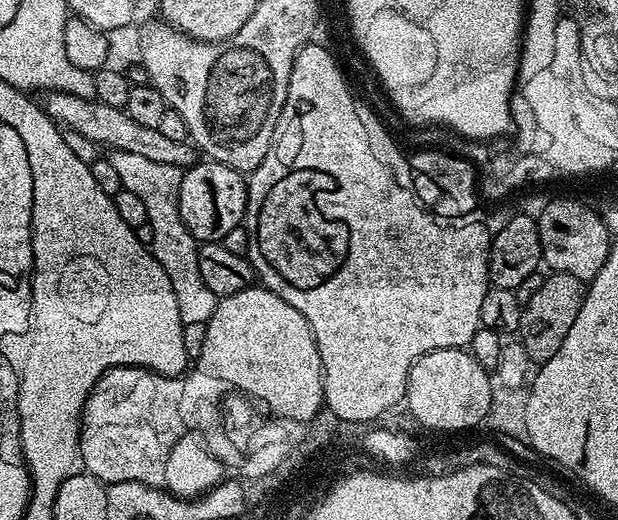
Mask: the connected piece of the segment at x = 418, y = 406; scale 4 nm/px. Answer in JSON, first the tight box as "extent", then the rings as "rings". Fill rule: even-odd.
{"extent":[406,348,494,432],"rings":[[[447,348],[434,350],[416,360],[416,365],[408,375],[408,391],[406,405],[412,411],[412,416],[420,424],[433,428],[436,432],[460,432],[463,428],[472,428],[476,423],[483,421],[488,415],[494,384],[488,381],[489,369],[478,366],[472,357],[471,351],[463,348]]]}

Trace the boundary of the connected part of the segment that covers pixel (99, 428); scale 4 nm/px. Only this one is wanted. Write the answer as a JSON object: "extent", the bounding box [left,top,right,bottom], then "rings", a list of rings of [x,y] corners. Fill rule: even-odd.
{"extent":[78,366,182,486],"rings":[[[136,366],[108,369],[93,386],[92,393],[88,396],[88,401],[84,404],[84,413],[80,416],[80,455],[78,460],[82,465],[83,471],[96,477],[104,486],[117,484],[118,482],[144,483],[146,480],[160,480],[160,476],[164,476],[164,453],[169,453],[175,444],[181,441],[182,437],[182,427],[178,418],[178,402],[181,398],[181,391],[182,384],[179,379],[162,376],[159,372],[141,370]]]}

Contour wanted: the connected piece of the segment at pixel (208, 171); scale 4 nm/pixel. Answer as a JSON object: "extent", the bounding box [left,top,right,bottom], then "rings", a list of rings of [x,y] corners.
{"extent":[180,162,248,242],"rings":[[[197,162],[180,177],[180,217],[197,242],[223,241],[230,230],[245,223],[248,210],[248,185],[245,177],[230,166]]]}

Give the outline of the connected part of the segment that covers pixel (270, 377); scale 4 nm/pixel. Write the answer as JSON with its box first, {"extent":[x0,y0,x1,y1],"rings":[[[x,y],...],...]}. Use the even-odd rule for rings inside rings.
{"extent":[198,286,324,416],"rings":[[[263,286],[244,288],[238,294],[217,299],[214,314],[205,326],[205,341],[198,359],[198,368],[213,375],[221,384],[245,397],[261,400],[278,414],[313,416],[324,404],[324,371],[318,354],[316,339],[302,314],[278,294]]]}

